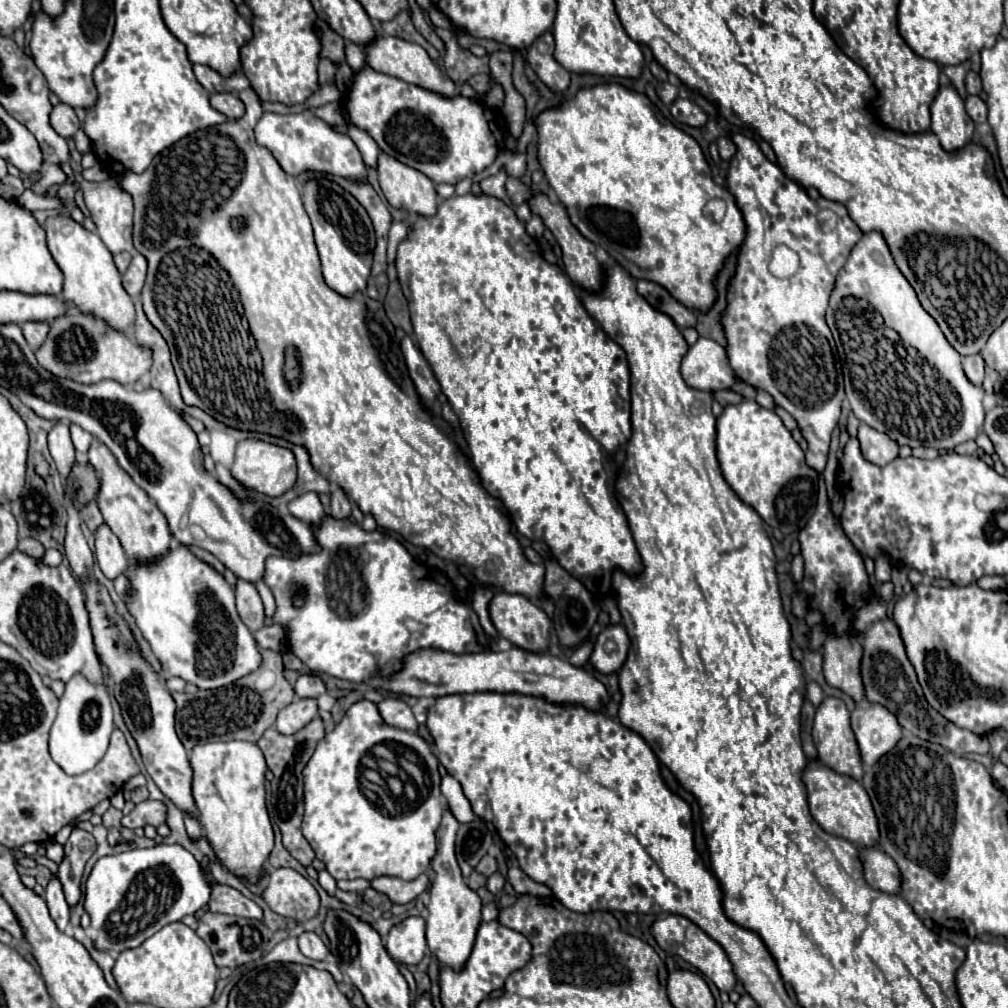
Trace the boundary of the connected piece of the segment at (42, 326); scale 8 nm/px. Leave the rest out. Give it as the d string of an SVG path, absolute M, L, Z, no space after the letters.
M25 321L21 325L23 329L23 335L27 339L27 343L37 349L41 343L43 343L43 337L47 335L47 329L49 329L49 323L47 321Z

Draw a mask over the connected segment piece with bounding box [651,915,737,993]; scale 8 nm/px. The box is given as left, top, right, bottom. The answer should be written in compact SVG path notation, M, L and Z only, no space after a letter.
M667 915L663 919L657 919L651 925L651 935L655 937L655 941L659 943L659 947L671 955L679 955L681 959L685 959L687 963L691 963L695 969L699 969L707 979L711 979L719 991L731 991L737 983L733 967L727 959L727 953L723 951L723 947L713 941L705 931L701 931L693 921L689 921L683 915Z

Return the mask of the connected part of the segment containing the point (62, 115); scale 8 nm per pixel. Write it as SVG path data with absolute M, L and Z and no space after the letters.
M59 103L57 107L53 107L51 111L51 127L65 139L73 139L75 131L81 127L81 121L75 113L73 107Z

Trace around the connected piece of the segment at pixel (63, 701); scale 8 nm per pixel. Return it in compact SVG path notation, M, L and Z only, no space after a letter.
M73 677L65 685L65 693L59 699L57 719L49 731L49 753L53 761L67 775L81 775L91 771L107 753L109 739L113 733L113 711L111 699L103 685L91 685L83 677Z

